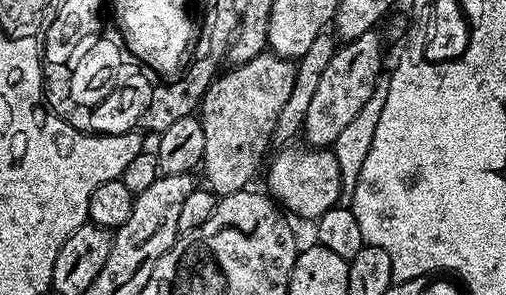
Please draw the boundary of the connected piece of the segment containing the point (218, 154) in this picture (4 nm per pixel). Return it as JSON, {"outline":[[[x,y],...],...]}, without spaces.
{"outline":[[[266,52],[255,56],[255,60],[247,60],[247,64],[226,69],[213,79],[201,97],[199,117],[203,124],[201,166],[209,181],[206,182],[208,189],[214,194],[234,194],[252,183],[249,181],[256,176],[261,161],[263,166],[270,153],[275,124],[279,112],[283,112],[283,104],[291,97],[296,71],[296,65],[290,59]]]}

